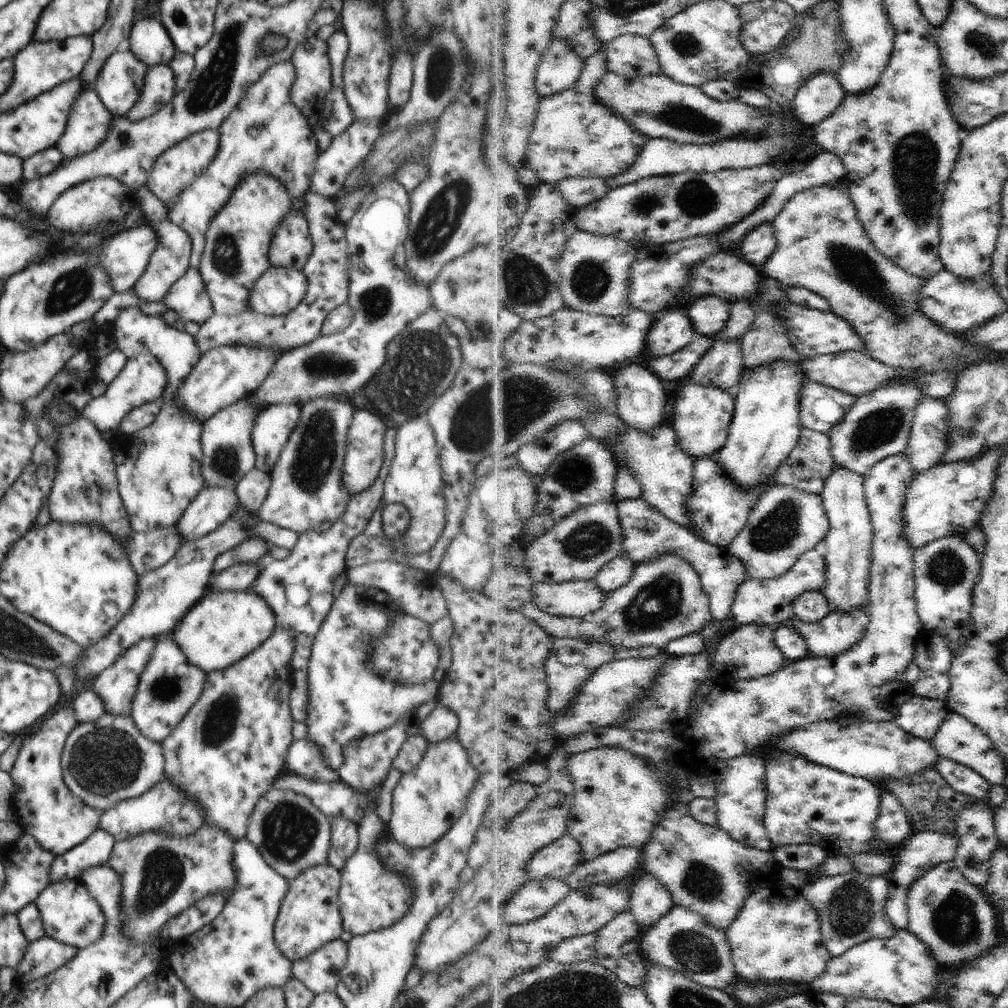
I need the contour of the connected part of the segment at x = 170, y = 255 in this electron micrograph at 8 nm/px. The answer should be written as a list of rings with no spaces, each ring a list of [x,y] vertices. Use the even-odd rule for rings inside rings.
[[[172,221],[149,223],[155,228],[159,238],[158,246],[149,260],[146,270],[133,286],[134,292],[142,299],[141,302],[158,302],[166,296],[169,288],[188,270],[191,257],[192,241],[188,233]]]

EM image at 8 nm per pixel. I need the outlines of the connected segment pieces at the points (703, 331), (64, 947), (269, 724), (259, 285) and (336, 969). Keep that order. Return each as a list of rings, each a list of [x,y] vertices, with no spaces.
[[[704,297],[685,309],[690,313],[699,336],[716,338],[732,318],[731,306],[732,304],[722,297]]]
[[[51,936],[29,943],[17,966],[17,982],[25,984],[48,976],[72,960],[79,951],[76,947],[58,942]]]
[[[276,626],[274,632],[249,655],[242,660],[229,666],[221,671],[212,671],[206,675],[206,682],[203,686],[203,692],[198,700],[192,705],[192,708],[186,713],[186,716],[178,723],[178,726],[168,735],[166,740],[161,743],[163,749],[163,757],[165,758],[164,776],[167,781],[174,782],[178,788],[182,788],[184,792],[188,792],[188,796],[192,796],[192,800],[198,800],[200,806],[204,808],[202,823],[210,824],[220,828],[228,838],[234,841],[246,838],[249,816],[255,807],[258,799],[268,790],[271,789],[275,780],[285,772],[285,760],[288,748],[295,738],[292,729],[295,723],[292,714],[290,714],[290,706],[288,706],[288,694],[290,694],[290,656],[294,650],[295,638],[291,635],[291,631],[281,629]]]
[[[270,267],[253,284],[249,308],[265,315],[285,315],[304,300],[309,284],[304,273]]]
[[[342,939],[330,941],[312,954],[293,962],[293,976],[315,995],[332,992],[347,961],[348,945]]]

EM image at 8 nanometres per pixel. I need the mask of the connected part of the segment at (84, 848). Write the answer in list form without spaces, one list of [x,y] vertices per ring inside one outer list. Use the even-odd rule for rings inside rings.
[[[96,829],[84,842],[68,852],[55,857],[51,864],[52,883],[63,878],[77,878],[90,867],[106,865],[109,861],[115,840],[105,830]]]

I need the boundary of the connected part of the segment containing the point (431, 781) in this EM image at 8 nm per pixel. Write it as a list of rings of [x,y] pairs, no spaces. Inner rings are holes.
[[[456,733],[439,743],[430,743],[420,764],[413,771],[403,774],[392,792],[392,817],[387,824],[390,838],[406,848],[426,848],[442,838],[463,815],[464,800],[470,796],[480,775],[470,762],[465,748],[458,742]]]

